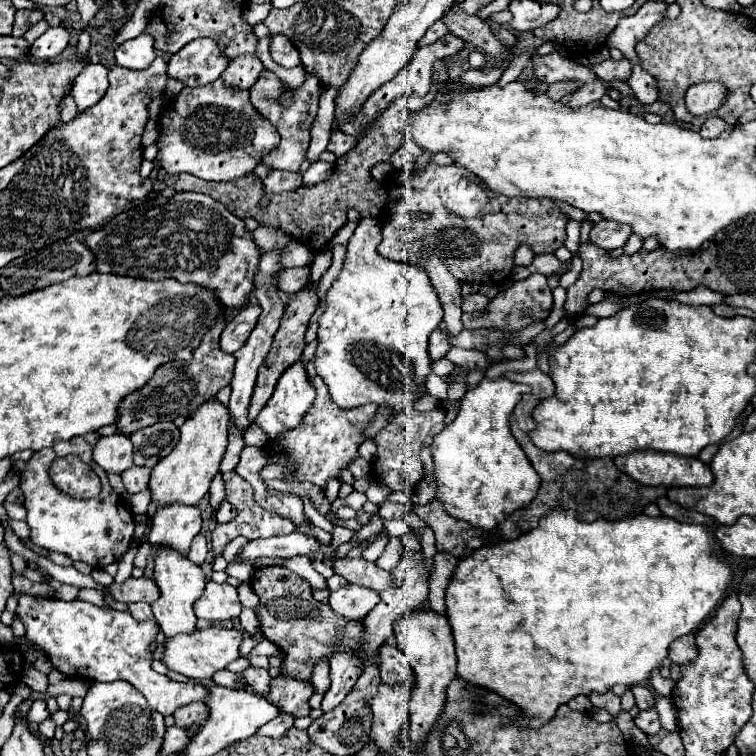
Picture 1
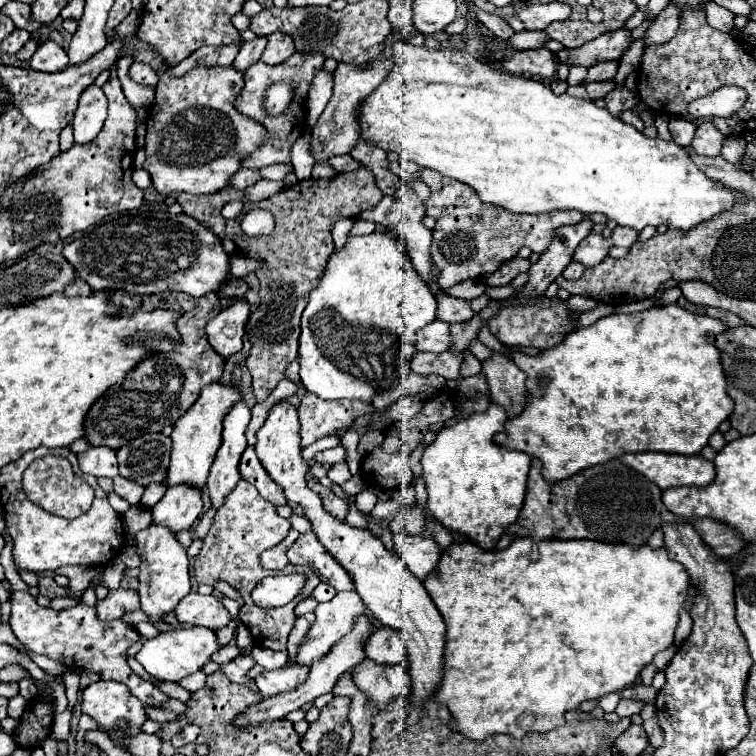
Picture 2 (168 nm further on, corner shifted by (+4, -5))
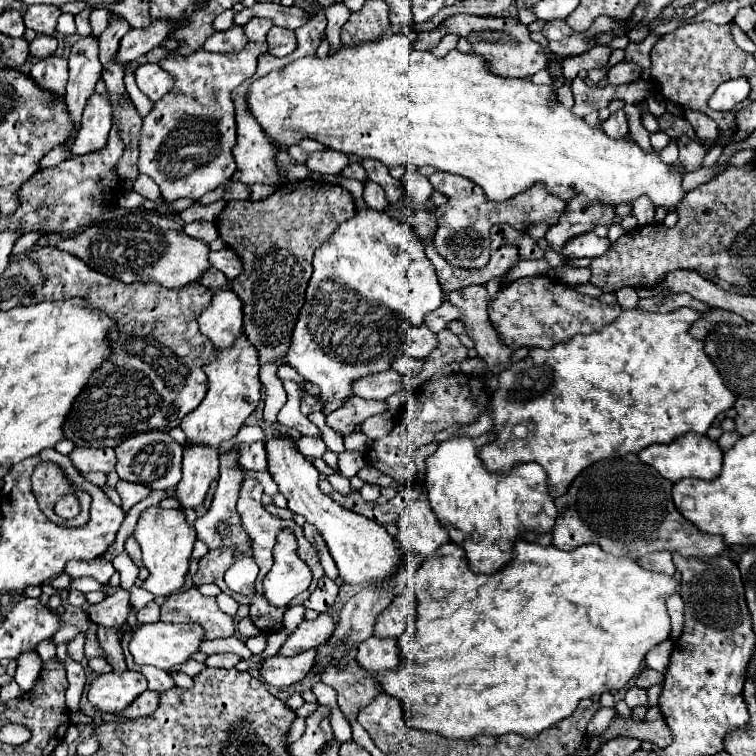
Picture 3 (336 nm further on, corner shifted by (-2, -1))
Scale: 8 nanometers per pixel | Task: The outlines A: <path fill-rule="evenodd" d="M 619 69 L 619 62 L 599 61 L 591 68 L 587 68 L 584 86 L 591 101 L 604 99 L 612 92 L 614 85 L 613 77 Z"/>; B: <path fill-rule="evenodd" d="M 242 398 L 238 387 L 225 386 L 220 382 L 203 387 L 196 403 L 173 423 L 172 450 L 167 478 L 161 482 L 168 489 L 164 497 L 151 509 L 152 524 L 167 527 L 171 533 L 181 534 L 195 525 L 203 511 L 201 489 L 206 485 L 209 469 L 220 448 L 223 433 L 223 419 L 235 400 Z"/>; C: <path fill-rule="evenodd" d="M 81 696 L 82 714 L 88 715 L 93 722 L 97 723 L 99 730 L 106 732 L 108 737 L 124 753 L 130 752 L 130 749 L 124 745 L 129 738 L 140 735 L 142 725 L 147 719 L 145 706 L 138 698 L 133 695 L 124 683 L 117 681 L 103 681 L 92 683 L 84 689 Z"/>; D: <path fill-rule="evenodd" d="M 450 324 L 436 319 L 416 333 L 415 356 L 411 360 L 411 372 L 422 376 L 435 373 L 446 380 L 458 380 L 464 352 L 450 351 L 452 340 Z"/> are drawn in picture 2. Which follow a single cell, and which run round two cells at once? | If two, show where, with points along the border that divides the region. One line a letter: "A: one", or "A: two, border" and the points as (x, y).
A: two, border (612, 80), (598, 81), (584, 84)
B: two, border (168, 488), (183, 483), (200, 489)
C: one
D: two, border (449, 350), (437, 353), (417, 351)

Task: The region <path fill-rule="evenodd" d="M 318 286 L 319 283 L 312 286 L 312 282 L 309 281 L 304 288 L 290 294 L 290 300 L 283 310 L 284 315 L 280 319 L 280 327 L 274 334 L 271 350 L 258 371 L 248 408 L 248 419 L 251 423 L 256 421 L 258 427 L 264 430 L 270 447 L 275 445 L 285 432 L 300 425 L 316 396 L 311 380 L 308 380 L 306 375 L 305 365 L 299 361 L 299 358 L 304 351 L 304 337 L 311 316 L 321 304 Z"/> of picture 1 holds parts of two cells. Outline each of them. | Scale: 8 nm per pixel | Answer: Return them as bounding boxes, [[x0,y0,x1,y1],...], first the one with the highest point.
[[248,281,321,423],[256,361,316,447]]

